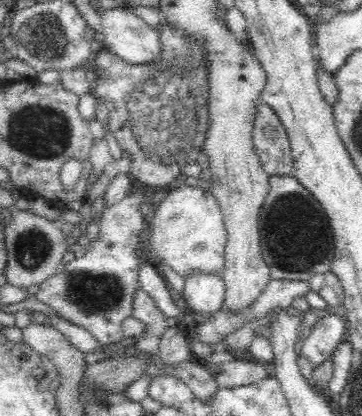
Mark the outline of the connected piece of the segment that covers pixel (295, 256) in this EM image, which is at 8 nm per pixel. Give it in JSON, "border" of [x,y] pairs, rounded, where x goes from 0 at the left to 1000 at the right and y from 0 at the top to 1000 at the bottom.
{"border":[[[746,421],[743,457],[715,512],[715,582],[724,620],[740,632],[749,671],[854,673],[867,659],[914,649],[925,618],[925,579],[909,538],[878,481],[812,421]]]}

